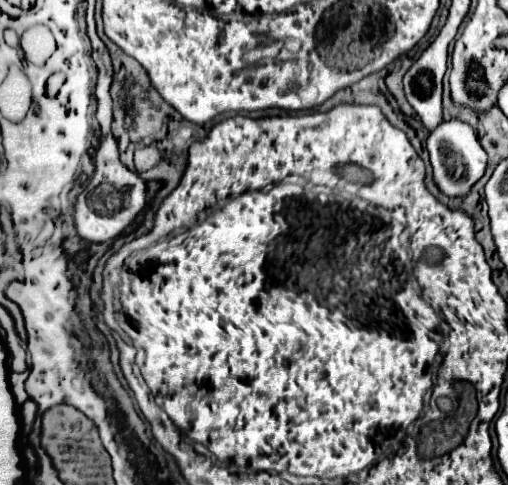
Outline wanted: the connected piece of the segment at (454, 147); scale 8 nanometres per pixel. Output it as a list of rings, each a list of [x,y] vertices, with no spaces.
[[[442,120],[428,136],[426,150],[430,154],[430,164],[434,168],[434,180],[438,188],[448,196],[466,196],[468,190],[476,184],[476,180],[484,174],[488,156],[478,142],[472,126],[460,120]]]

